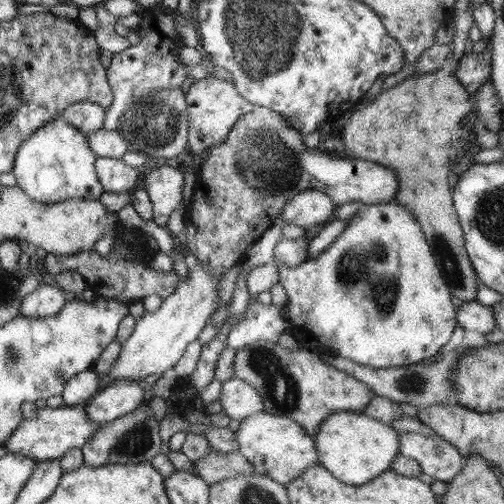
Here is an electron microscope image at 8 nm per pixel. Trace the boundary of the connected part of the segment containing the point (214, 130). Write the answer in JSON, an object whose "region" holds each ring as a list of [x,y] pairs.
{"region":[[[208,77],[191,84],[185,96],[188,111],[188,146],[193,155],[220,144],[240,116],[257,107],[236,90],[234,84],[217,77]]]}

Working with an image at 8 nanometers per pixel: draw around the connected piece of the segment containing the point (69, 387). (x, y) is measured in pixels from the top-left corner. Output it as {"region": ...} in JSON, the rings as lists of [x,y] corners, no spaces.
{"region":[[[88,370],[76,374],[67,380],[63,387],[63,400],[65,406],[74,407],[85,405],[92,399],[98,391],[106,386],[103,383],[105,375],[96,371]]]}

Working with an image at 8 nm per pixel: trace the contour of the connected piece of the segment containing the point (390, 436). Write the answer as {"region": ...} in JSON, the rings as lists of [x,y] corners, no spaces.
{"region":[[[332,412],[314,436],[320,464],[340,482],[361,485],[390,471],[390,464],[400,454],[400,439],[392,425],[366,416],[363,412]]]}

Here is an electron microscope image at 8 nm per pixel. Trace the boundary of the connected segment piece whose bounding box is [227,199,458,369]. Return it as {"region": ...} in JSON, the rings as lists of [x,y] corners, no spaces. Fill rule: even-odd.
{"region":[[[395,199],[362,206],[348,220],[340,236],[317,257],[294,268],[281,262],[275,265],[279,270],[279,283],[285,288],[287,304],[267,307],[257,299],[251,302],[244,319],[230,330],[228,347],[240,350],[255,342],[278,342],[282,334],[302,328],[306,333],[302,344],[307,349],[317,354],[342,356],[360,366],[383,369],[432,358],[448,344],[458,326],[450,288],[442,280],[422,228],[412,212]]]}

